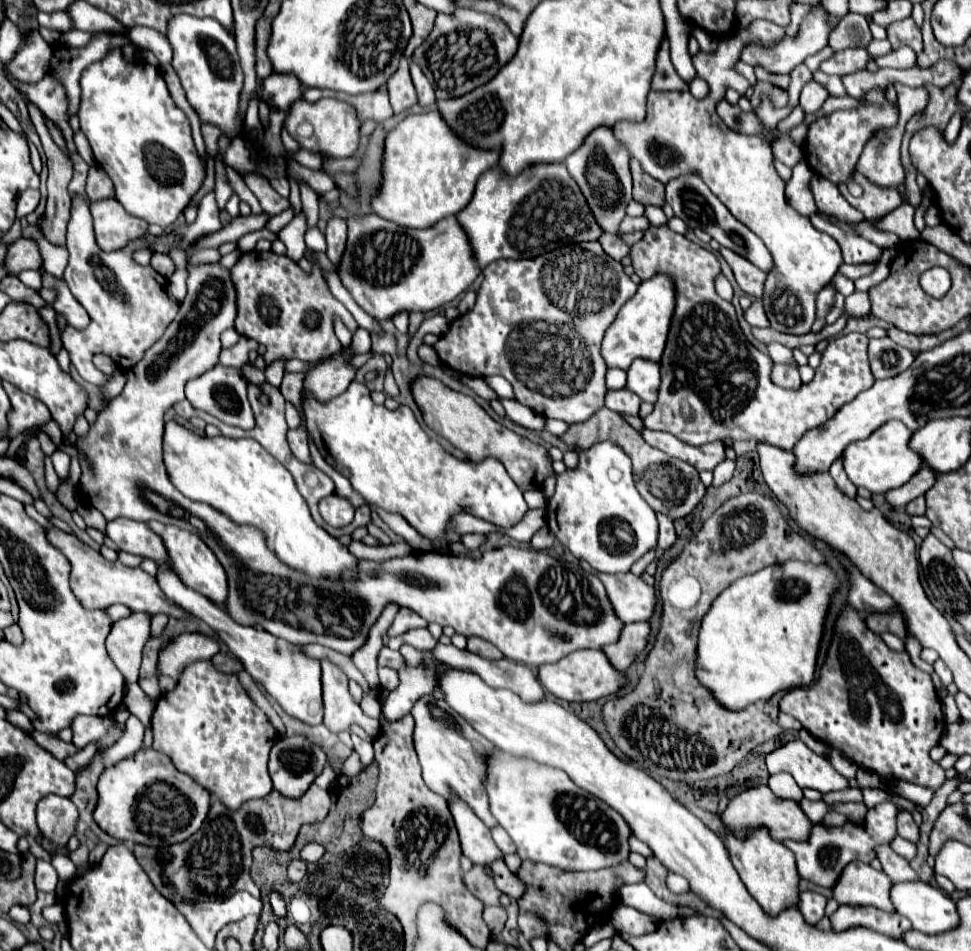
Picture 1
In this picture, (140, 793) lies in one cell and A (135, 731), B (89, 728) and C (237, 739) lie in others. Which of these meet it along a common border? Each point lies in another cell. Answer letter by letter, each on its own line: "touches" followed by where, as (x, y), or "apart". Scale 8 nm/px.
A: touches (124, 758)
B: apart
C: touches (183, 772)

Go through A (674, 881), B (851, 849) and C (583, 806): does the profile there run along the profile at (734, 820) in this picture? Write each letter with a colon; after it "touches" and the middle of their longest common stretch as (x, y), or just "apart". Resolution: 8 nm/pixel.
A: apart
B: touches (802, 840)
C: apart

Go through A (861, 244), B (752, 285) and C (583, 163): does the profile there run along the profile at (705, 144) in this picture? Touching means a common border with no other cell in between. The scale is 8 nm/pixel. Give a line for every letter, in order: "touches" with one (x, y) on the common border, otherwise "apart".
A: touches (829, 236)
B: touches (763, 286)
C: touches (620, 144)

